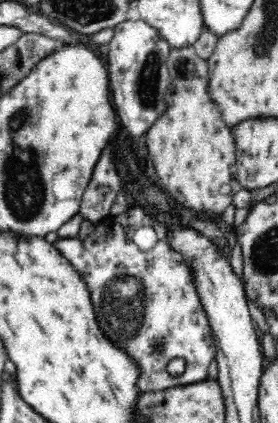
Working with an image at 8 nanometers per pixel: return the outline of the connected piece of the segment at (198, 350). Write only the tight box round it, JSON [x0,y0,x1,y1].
[53,204,216,392]

